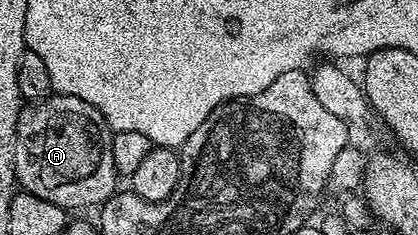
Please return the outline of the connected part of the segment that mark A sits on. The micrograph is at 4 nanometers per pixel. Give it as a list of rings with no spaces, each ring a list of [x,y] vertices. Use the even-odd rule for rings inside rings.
[[[53,93],[47,99],[28,102],[17,121],[16,184],[64,209],[98,208],[117,190],[112,134],[105,117],[81,97]]]

